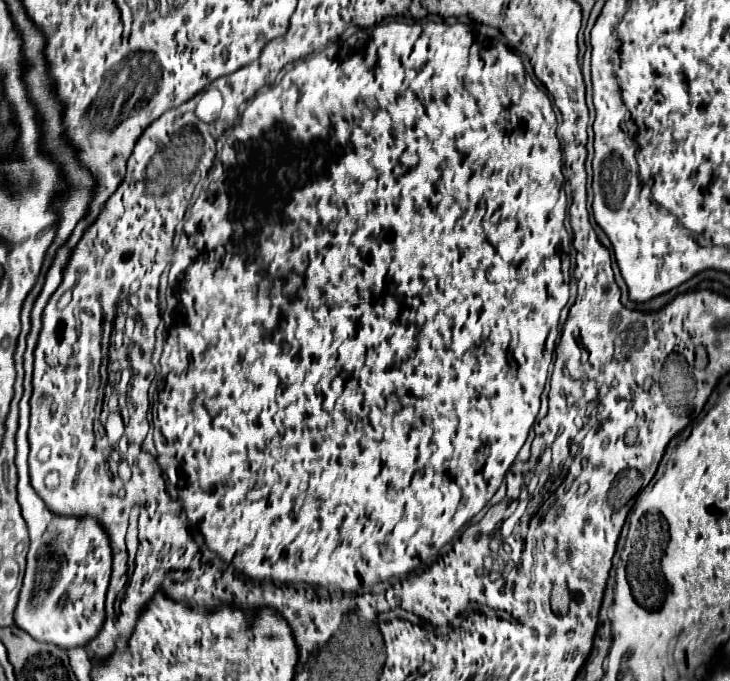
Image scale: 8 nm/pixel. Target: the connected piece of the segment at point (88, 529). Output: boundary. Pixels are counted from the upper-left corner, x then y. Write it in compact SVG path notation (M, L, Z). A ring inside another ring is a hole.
M19 479L17 493L23 519L29 527L31 547L27 553L27 571L23 587L19 591L19 601L15 607L15 625L27 631L33 639L53 643L61 649L83 647L91 639L95 639L95 635L105 623L105 591L111 575L111 547L107 533L93 519L75 519L51 513L41 501L41 497L33 491L29 479ZM43 541L57 543L61 551L59 583L43 601L31 605L29 593L35 581L35 567L39 563L39 557L35 555L39 555L39 549L43 549Z

